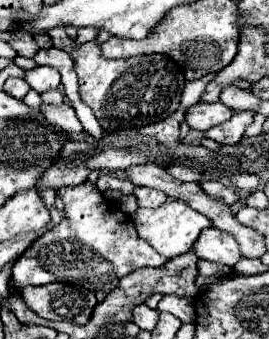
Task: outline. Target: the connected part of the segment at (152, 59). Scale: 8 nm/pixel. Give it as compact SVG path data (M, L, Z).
M62 25L52 27L48 35L52 37L54 47L64 49L74 59L74 67L80 81L80 97L94 111L102 129L114 131L142 127L146 123L156 123L176 113L186 85L186 77L178 63L174 63L170 57L158 53L130 59L106 59L98 41L76 45L64 33Z

